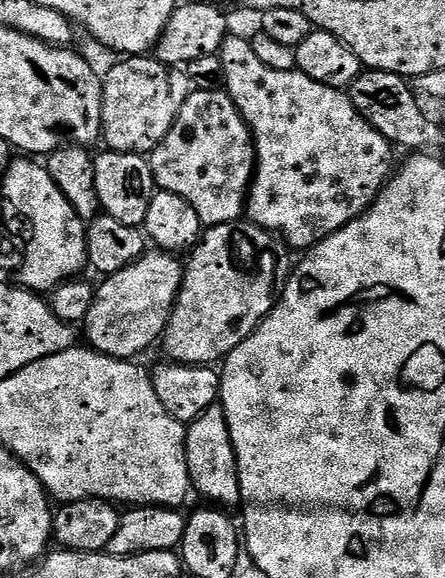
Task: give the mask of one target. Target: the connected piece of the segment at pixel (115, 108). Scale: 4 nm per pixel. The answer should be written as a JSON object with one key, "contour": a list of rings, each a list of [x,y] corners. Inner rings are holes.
{"contour":[[[127,55],[105,73],[102,144],[113,153],[149,155],[169,135],[193,86],[182,68],[156,61],[151,55]]]}

